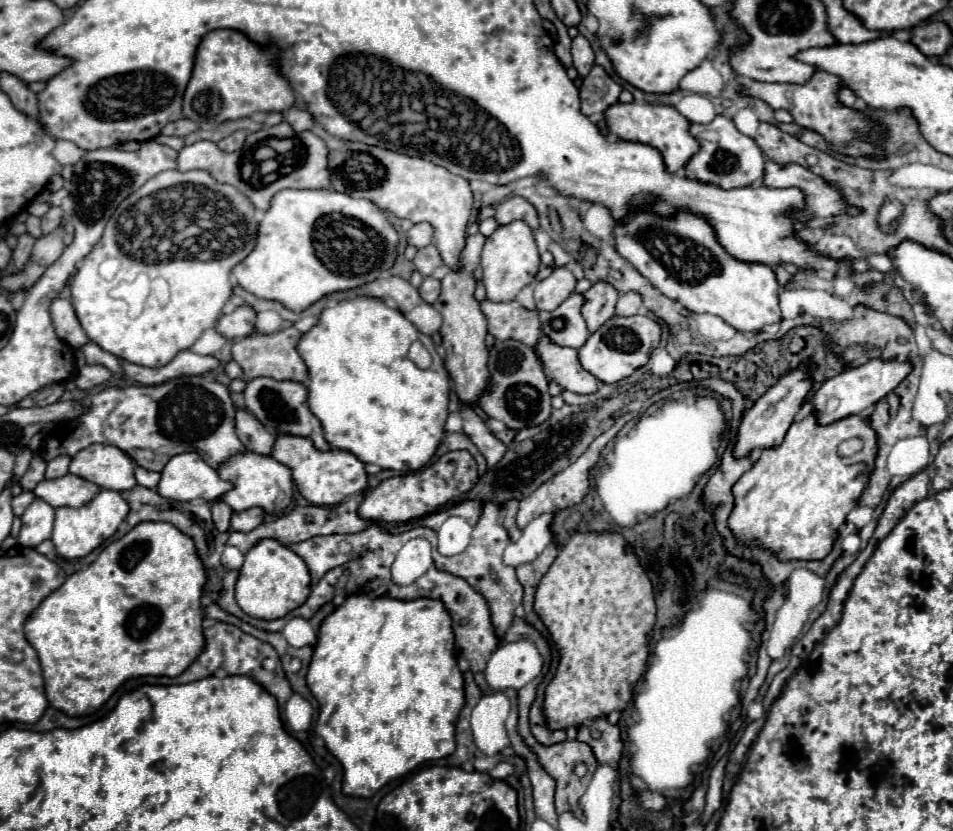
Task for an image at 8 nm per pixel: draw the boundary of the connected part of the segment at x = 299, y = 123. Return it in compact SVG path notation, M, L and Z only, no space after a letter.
M296 105L288 111L286 121L290 121L290 123L292 123L292 127L294 127L296 131L306 131L306 129L312 129L312 125L314 125L312 117L310 117L308 113L304 113L304 111L298 111L298 107L296 107Z

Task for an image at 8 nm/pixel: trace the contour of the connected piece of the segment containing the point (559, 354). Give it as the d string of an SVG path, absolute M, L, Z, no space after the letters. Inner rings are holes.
M542 335L538 341L538 355L544 363L546 375L554 379L562 389L578 395L590 395L598 391L600 381L580 365L576 349L558 347L550 343L546 335Z

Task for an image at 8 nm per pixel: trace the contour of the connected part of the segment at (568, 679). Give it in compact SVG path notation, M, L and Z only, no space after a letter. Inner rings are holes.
M576 533L558 553L556 561L540 581L534 595L534 611L550 631L560 653L558 669L546 687L542 705L544 721L550 731L578 727L584 721L606 717L614 711L624 711L632 699L634 683L642 677L650 655L652 627L656 605L652 583L640 567L638 557L626 549L622 535L614 533Z

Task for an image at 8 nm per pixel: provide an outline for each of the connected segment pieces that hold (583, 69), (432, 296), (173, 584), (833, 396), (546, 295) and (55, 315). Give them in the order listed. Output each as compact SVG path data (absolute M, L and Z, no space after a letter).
M578 35L574 41L572 41L572 57L574 57L574 67L576 71L586 77L594 65L594 51L588 43L586 37Z
M426 277L422 287L420 287L420 297L426 301L426 303L434 303L440 295L440 281L434 279L434 277Z
M140 523L136 525L130 533L126 533L124 537L120 537L118 541L112 541L100 555L98 559L84 571L76 571L74 575L70 575L62 587L58 587L52 595L48 595L38 609L34 609L34 613L28 617L24 633L28 643L36 649L40 665L42 665L42 673L44 673L44 683L46 683L46 697L50 701L52 707L56 707L58 711L70 715L70 717L80 717L80 715L92 715L96 713L112 695L114 691L126 683L128 679L136 679L136 677L176 677L182 671L188 669L188 665L200 655L200 651L204 649L204 635L202 635L202 607L200 607L200 597L204 591L204 583L206 583L206 571L202 561L198 559L196 547L192 545L192 539L186 537L184 533L180 533L174 525L168 523Z
M872 359L860 367L844 369L836 377L830 377L812 395L812 407L816 413L818 425L828 425L850 415L866 415L882 397L886 397L892 389L896 389L896 385L910 373L910 369L912 365L908 361L898 363L898 361Z
M554 267L550 277L534 287L534 301L538 311L552 311L574 293L576 277L566 267Z
M54 299L52 307L50 307L50 313L52 313L52 323L54 323L54 329L56 329L56 335L68 343L70 347L78 349L82 345L86 345L90 339L86 337L86 333L82 331L82 325L74 313L74 307L68 299Z

